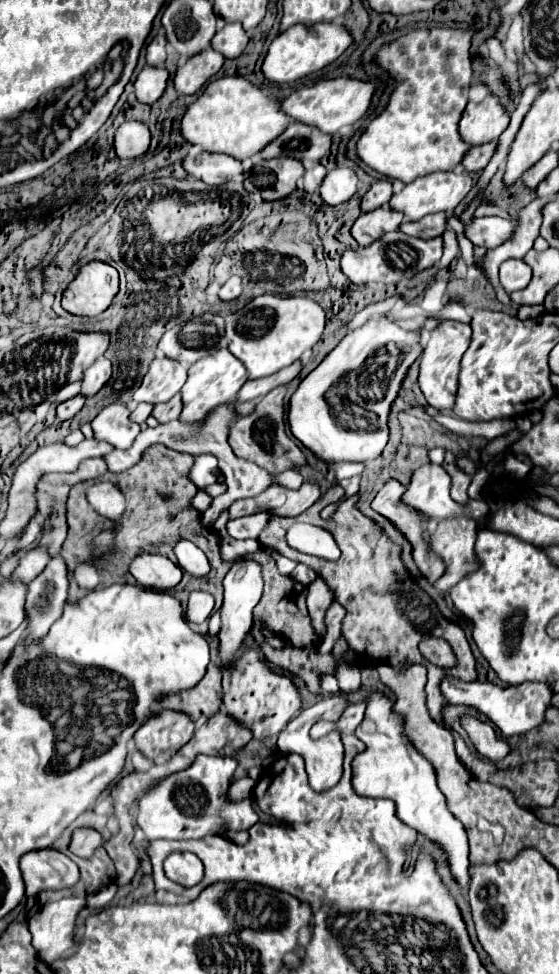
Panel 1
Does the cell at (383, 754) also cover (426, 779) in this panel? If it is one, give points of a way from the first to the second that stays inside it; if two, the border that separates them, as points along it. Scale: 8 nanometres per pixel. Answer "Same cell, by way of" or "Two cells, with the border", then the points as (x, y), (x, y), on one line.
Same cell, by way of (406, 785)

